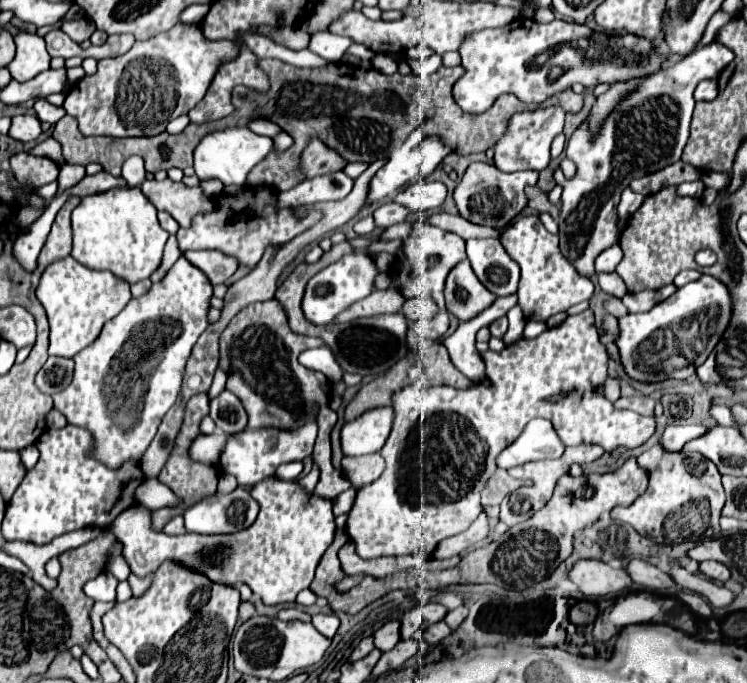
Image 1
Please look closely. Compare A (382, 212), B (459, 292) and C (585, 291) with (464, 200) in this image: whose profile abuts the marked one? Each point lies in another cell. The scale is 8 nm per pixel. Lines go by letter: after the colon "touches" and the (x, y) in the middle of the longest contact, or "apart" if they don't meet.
A: apart
B: apart
C: touches (510, 222)

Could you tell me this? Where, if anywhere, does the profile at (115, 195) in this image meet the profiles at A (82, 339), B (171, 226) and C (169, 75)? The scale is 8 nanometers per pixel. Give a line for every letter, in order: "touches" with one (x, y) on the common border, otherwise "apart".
A: touches (99, 270)
B: touches (160, 224)
C: apart

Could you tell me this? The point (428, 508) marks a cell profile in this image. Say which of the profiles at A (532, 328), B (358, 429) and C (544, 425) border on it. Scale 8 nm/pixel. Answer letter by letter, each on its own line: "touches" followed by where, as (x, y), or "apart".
A: touches (536, 336)
B: touches (390, 429)
C: touches (522, 432)

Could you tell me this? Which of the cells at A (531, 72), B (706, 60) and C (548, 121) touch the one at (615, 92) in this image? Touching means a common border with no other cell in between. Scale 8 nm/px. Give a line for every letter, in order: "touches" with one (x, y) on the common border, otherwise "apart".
A: touches (626, 80)
B: touches (609, 113)
C: apart

